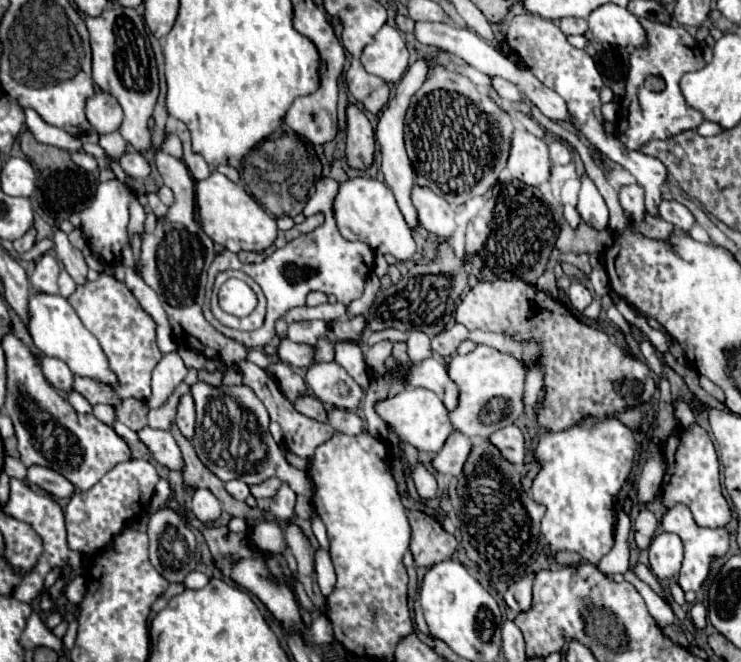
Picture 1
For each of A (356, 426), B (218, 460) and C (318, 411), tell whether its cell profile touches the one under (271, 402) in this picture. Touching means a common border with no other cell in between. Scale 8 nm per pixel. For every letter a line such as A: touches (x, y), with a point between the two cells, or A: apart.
A: touches (331, 426)
B: touches (258, 399)
C: touches (307, 415)

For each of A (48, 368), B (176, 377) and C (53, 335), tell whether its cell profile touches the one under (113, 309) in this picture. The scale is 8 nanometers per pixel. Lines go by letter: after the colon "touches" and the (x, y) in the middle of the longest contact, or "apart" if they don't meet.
A: touches (72, 382)
B: touches (151, 376)
C: touches (101, 349)

